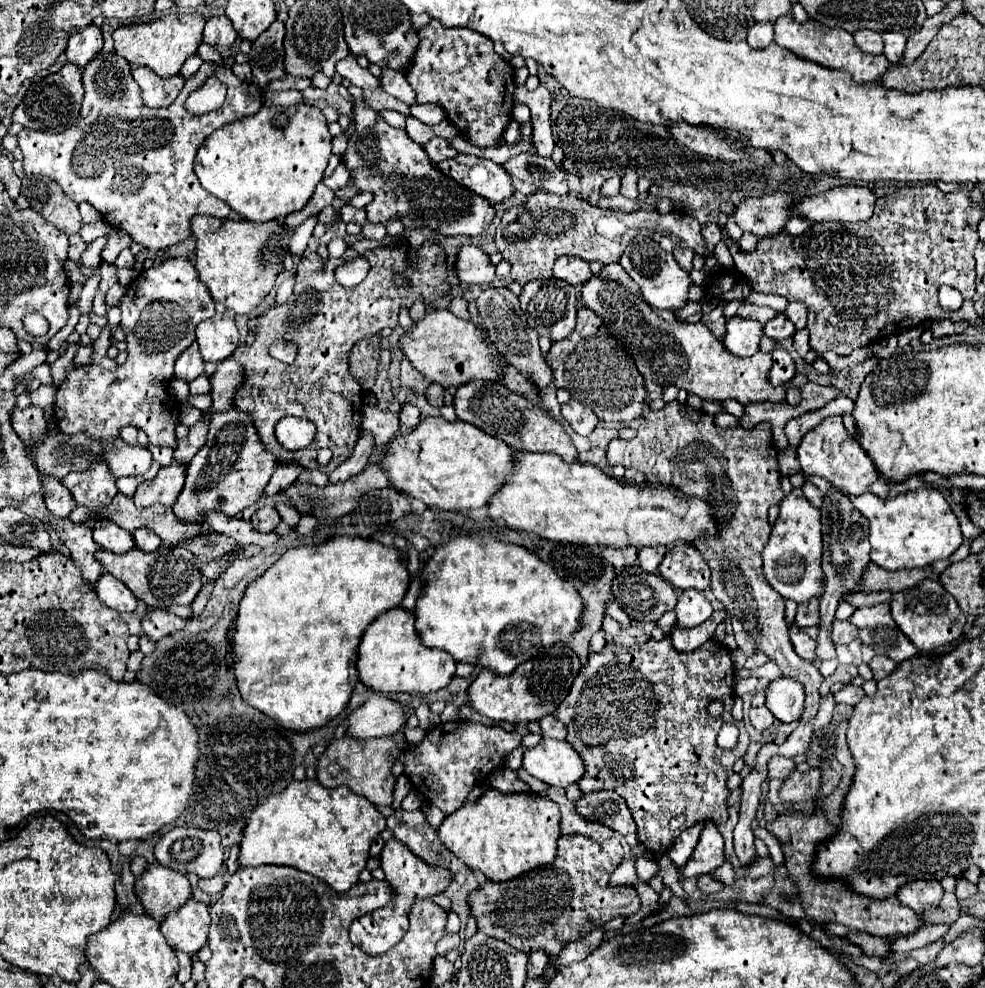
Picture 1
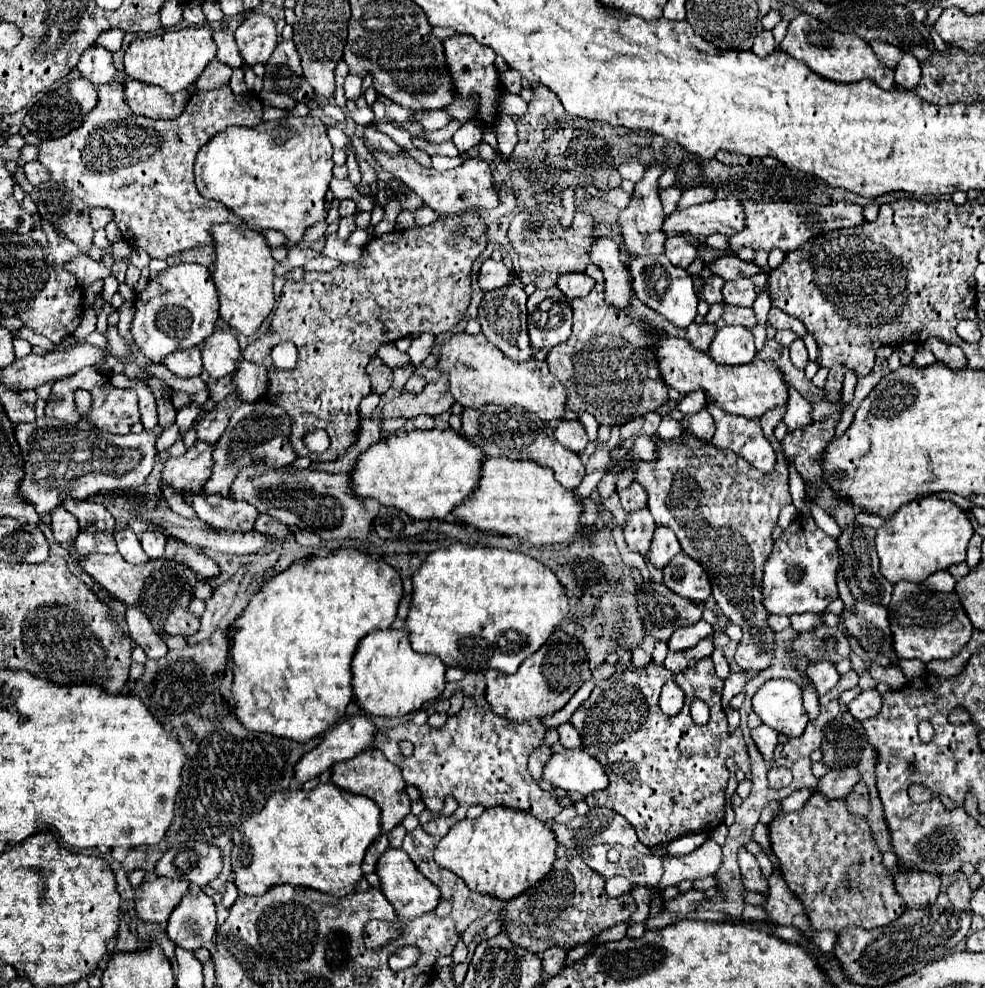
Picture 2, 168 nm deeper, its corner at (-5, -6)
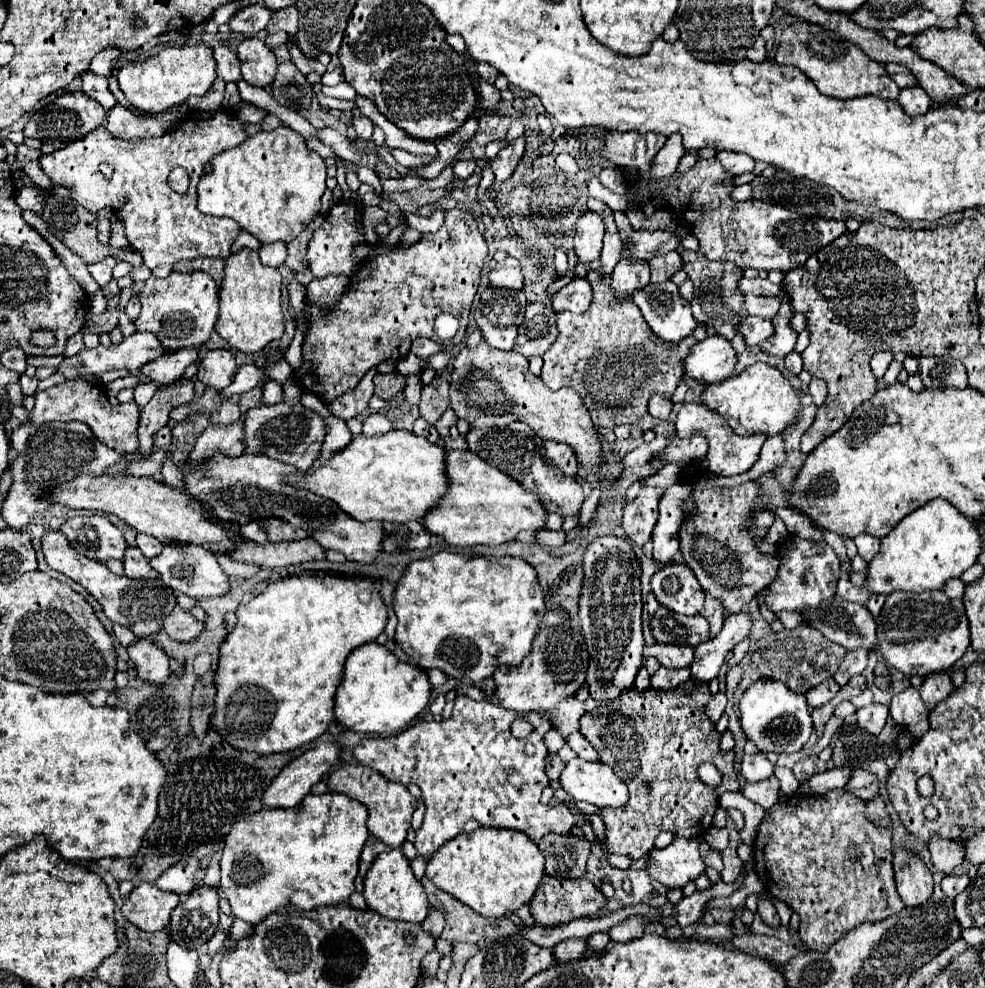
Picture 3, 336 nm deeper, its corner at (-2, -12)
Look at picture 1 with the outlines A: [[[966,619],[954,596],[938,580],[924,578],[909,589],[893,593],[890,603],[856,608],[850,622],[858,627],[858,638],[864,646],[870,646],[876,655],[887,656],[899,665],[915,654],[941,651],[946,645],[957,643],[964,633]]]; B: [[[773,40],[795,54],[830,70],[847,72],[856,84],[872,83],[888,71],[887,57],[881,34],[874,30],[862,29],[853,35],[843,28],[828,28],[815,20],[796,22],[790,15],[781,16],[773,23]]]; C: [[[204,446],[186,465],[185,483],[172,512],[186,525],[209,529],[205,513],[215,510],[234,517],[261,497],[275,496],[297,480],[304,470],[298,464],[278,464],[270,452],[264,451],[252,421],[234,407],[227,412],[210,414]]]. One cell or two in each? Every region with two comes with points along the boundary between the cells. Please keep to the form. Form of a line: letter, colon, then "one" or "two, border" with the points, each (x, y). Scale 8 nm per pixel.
A: two, border (890, 603), (892, 619), (904, 635), (921, 652)
B: two, border (852, 35), (854, 43), (863, 51), (873, 54), (883, 53)
C: two, border (278, 464), (264, 486), (261, 492), (262, 496)

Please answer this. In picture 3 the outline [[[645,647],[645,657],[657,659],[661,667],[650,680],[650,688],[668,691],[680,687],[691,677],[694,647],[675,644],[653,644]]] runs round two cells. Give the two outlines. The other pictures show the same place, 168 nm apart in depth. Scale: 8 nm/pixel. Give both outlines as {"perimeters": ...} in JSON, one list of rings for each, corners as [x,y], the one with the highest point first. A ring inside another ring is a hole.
{"perimeters":[[[[653,644],[645,647],[645,657],[657,659],[661,667],[675,669],[690,667],[694,660],[694,647],[675,644]]],[[[660,667],[650,680],[650,688],[655,690],[668,691],[680,687],[691,677],[691,667],[665,668]]]]}

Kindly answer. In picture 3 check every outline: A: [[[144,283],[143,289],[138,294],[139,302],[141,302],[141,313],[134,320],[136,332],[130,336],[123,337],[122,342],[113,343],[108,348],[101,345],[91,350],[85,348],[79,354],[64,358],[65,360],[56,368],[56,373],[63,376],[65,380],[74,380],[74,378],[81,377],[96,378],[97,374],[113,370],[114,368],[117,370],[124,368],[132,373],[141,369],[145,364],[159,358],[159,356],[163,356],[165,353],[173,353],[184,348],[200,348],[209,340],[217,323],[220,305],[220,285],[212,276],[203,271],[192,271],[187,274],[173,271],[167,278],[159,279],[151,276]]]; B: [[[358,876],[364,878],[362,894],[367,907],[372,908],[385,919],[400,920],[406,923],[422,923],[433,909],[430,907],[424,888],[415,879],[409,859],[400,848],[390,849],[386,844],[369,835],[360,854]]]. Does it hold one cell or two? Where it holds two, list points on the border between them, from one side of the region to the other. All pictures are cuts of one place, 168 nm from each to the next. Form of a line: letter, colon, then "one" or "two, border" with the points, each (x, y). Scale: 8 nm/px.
A: two, border (136, 331), (150, 331), (166, 352)
B: two, border (388, 848), (381, 851), (374, 858), (364, 877)

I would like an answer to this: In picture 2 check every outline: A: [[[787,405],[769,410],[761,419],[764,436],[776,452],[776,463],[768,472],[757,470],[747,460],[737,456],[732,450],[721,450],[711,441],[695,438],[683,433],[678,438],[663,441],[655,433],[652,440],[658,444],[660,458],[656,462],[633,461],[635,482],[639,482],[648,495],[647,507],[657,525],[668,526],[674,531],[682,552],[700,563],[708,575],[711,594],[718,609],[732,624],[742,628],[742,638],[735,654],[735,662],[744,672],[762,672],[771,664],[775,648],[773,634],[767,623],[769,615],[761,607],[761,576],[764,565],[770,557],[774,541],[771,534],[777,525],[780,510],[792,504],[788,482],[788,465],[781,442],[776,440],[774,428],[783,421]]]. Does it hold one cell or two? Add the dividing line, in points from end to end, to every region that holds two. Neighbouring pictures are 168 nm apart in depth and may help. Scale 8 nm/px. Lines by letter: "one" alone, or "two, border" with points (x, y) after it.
A: one

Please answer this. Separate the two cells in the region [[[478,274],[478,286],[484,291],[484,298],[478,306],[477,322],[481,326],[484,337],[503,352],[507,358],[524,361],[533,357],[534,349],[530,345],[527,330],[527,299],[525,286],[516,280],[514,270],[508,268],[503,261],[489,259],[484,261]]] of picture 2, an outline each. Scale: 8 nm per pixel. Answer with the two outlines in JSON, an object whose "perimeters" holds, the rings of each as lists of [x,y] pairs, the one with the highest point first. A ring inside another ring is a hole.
{"perimeters":[[[[489,259],[481,265],[477,284],[484,293],[503,288],[503,286],[516,282],[514,270],[510,270],[503,261],[495,262],[495,260]]],[[[516,280],[511,285],[484,293],[484,298],[478,306],[477,322],[481,326],[484,337],[503,352],[507,358],[524,361],[533,357],[534,349],[530,345],[527,330],[527,299],[525,286]]]]}

